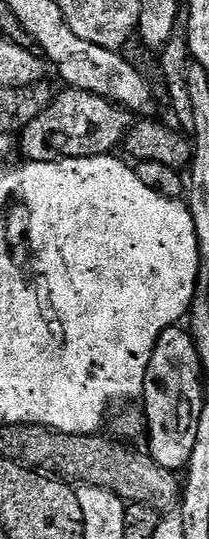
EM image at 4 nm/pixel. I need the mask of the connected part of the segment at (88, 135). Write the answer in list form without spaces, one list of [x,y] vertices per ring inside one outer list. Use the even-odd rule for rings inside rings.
[[[65,88],[54,97],[51,108],[35,116],[19,134],[19,150],[30,162],[62,162],[64,158],[101,158],[124,143],[135,118],[125,107],[103,96]]]

